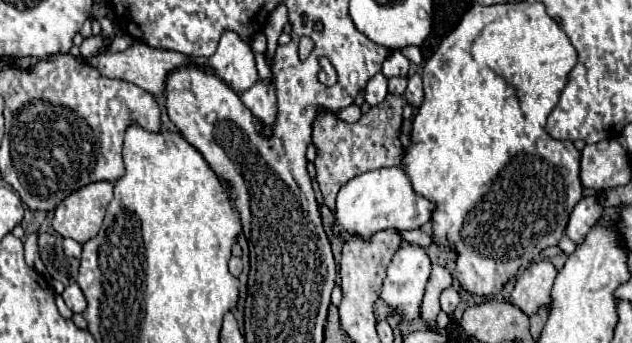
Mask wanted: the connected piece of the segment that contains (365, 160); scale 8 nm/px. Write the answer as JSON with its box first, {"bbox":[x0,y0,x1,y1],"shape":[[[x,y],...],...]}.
{"bbox":[312,93,404,209],"shape":[[[388,93],[380,105],[372,107],[356,123],[340,121],[330,111],[322,111],[316,117],[314,131],[312,131],[312,143],[318,149],[318,157],[314,161],[316,181],[320,185],[324,203],[330,209],[334,209],[334,199],[340,187],[350,179],[354,179],[356,175],[362,175],[366,171],[380,169],[380,167],[394,167],[400,163],[404,153],[398,141],[398,133],[402,125],[402,107],[404,107],[404,99]]]}

